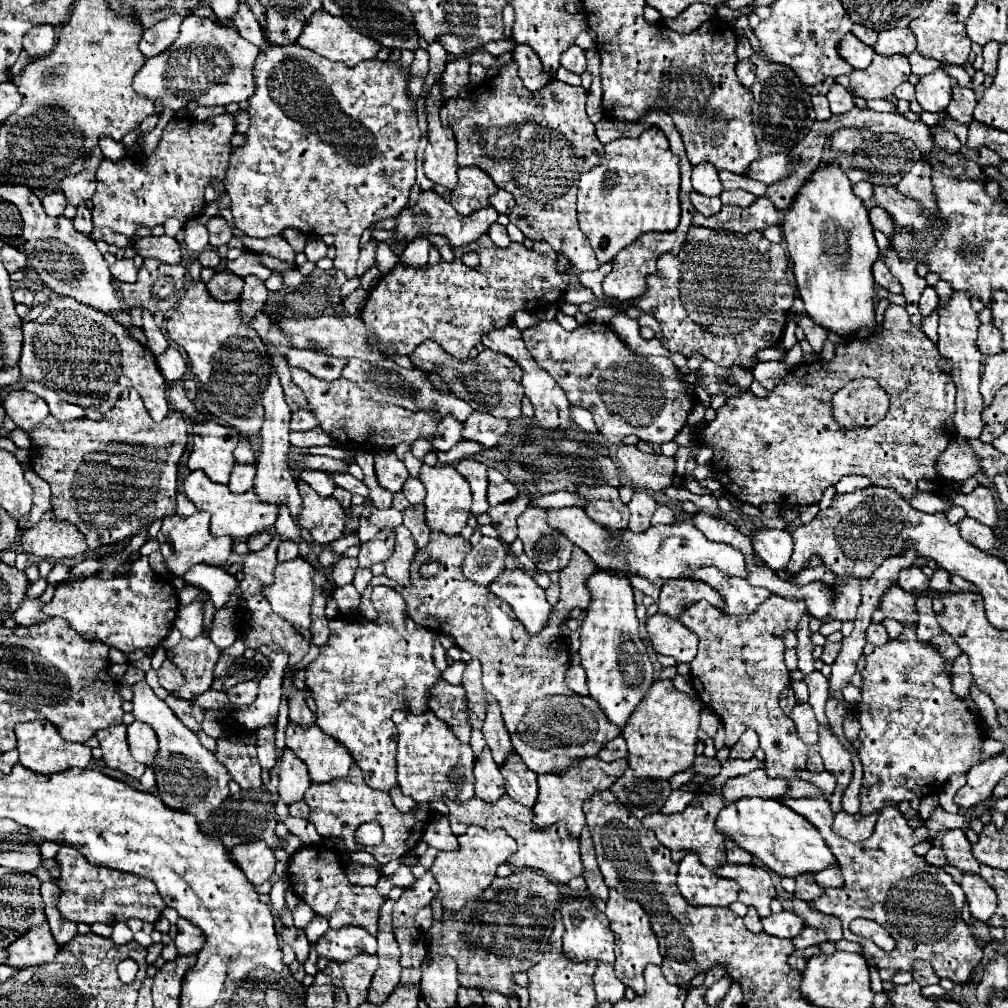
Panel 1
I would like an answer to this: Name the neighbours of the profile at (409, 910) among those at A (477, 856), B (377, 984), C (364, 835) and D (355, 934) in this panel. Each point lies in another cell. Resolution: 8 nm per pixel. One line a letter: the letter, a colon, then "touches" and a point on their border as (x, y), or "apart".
A: touches (435, 881)
B: touches (391, 916)
C: apart
D: apart

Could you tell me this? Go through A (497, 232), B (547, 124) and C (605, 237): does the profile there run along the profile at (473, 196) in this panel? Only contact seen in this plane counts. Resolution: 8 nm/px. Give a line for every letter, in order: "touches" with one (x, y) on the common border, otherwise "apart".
A: apart
B: touches (484, 172)
C: apart

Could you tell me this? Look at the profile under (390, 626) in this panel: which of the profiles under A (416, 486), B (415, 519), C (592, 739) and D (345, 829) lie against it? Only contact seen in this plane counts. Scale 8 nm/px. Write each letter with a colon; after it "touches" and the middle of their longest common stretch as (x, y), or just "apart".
A: apart
B: apart
C: touches (405, 607)
D: touches (366, 781)

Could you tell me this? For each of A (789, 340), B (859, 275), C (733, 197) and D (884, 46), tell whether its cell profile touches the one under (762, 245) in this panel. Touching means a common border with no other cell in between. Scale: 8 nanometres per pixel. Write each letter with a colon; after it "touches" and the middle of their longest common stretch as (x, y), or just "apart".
A: touches (784, 329)
B: touches (786, 251)
C: apart
D: apart

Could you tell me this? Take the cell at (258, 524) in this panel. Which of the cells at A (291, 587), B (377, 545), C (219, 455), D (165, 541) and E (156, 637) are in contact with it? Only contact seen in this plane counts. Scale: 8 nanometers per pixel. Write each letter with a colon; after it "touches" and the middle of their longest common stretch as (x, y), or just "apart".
A: apart
B: apart
C: touches (207, 476)
D: touches (210, 529)
E: apart

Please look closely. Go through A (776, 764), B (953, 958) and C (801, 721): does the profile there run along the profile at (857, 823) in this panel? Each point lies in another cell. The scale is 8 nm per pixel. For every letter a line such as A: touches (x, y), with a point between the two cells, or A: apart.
A: apart
B: touches (840, 835)
C: apart

